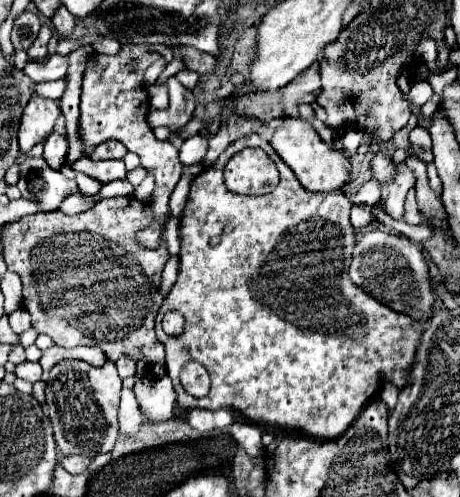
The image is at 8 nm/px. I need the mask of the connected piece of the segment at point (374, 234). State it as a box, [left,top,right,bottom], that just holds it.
[349,230,435,322]

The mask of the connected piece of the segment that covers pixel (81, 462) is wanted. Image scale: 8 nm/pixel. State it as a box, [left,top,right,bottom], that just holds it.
[59,456,91,474]

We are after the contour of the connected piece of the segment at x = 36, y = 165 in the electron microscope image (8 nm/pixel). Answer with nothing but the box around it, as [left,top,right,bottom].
[19,158,77,212]

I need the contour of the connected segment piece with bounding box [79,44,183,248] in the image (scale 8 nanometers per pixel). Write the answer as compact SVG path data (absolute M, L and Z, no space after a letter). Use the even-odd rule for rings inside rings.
M125 44L123 50L115 56L99 54L97 58L91 58L91 64L87 66L83 74L80 98L79 132L85 140L87 148L93 148L107 140L119 140L129 152L135 152L141 158L141 166L151 170L155 174L155 192L151 196L151 224L137 232L137 244L145 248L157 248L161 242L161 220L169 216L169 196L175 188L175 184L181 178L181 162L177 160L177 148L165 140L157 140L153 136L151 126L147 124L147 112L149 112L149 96L147 88L143 86L143 74L147 66L153 62L153 54L145 50L141 44ZM137 58L139 68L135 72L129 70L129 62Z

